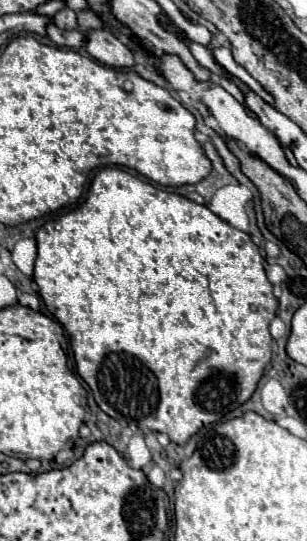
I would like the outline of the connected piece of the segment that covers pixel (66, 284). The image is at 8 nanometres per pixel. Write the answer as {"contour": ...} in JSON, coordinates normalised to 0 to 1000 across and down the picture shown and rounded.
{"contour":[[[345,307],[303,331],[283,372],[244,386],[244,394],[218,394],[127,420],[114,445],[127,468],[107,516],[127,527],[127,545],[153,571],[225,616],[251,689],[296,715],[316,749],[355,771],[381,774],[394,786],[446,786],[459,793],[537,800],[564,819],[603,823],[661,786],[713,778],[733,763],[759,760],[824,730],[870,671],[883,667],[889,623],[876,619],[876,597],[902,579],[902,549],[889,545],[889,527],[863,508],[863,479],[805,431],[752,420],[668,379],[629,375],[596,360],[550,355],[498,338],[472,338],[384,309]]]}

